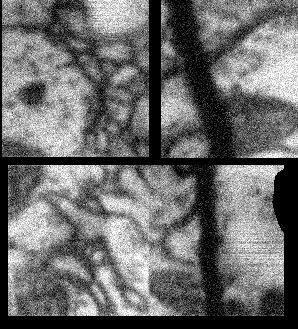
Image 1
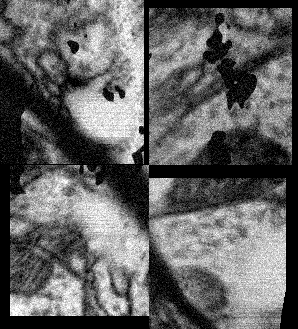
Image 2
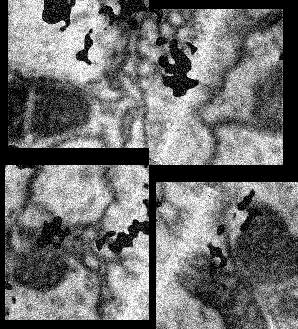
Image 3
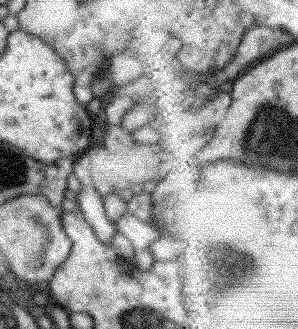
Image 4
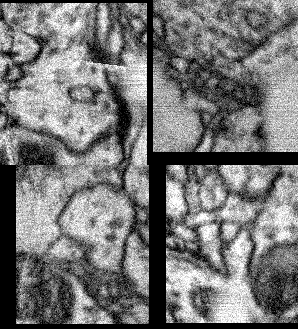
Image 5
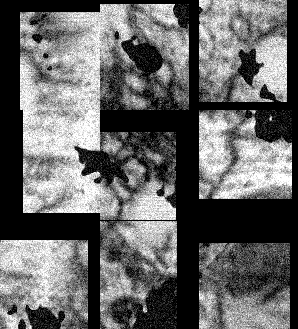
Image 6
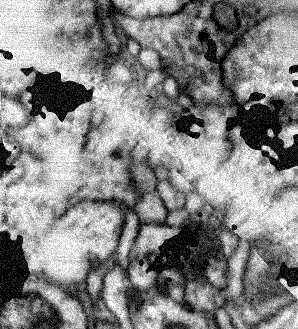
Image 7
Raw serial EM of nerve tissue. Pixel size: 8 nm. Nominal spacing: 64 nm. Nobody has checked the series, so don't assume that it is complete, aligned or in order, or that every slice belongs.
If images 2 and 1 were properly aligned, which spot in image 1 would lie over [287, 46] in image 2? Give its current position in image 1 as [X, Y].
[274, 9]

